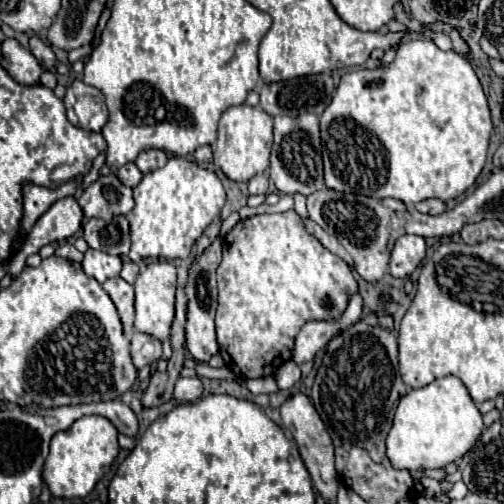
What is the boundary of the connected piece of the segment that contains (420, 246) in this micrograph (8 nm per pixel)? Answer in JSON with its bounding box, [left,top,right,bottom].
[390,234,426,278]

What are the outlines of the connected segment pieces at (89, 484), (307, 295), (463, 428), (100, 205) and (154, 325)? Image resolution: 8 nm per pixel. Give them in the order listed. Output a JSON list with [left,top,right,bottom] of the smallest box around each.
[[42,416,118,498],[216,212,358,378],[386,376,482,470],[78,174,134,220],[134,260,176,340]]

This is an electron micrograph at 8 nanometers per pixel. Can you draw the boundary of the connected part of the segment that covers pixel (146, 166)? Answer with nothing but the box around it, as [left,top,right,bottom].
[136,150,168,174]

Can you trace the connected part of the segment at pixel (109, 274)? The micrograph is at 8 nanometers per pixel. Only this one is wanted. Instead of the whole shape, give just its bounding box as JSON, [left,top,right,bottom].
[82,248,122,284]

